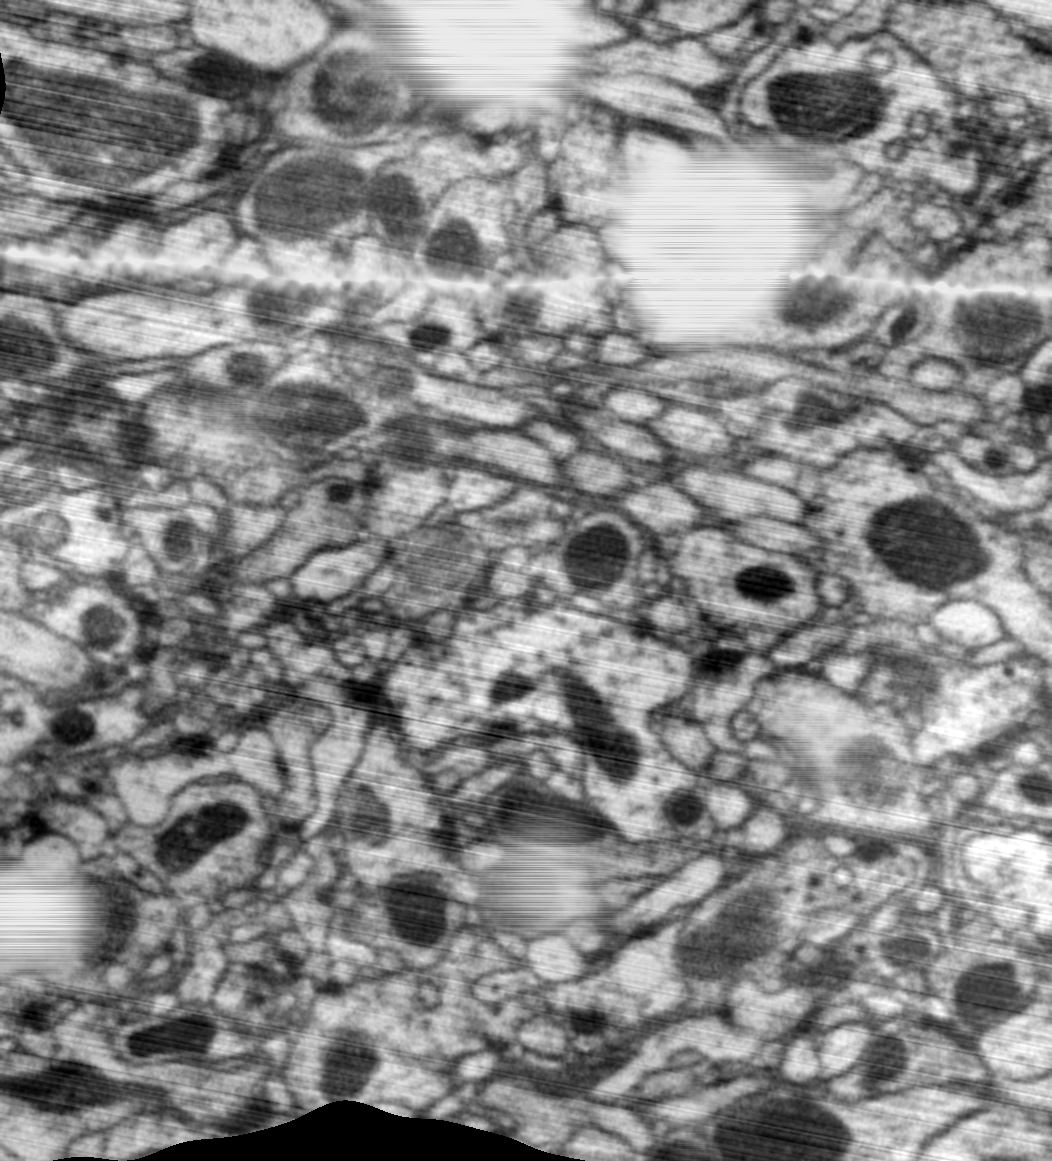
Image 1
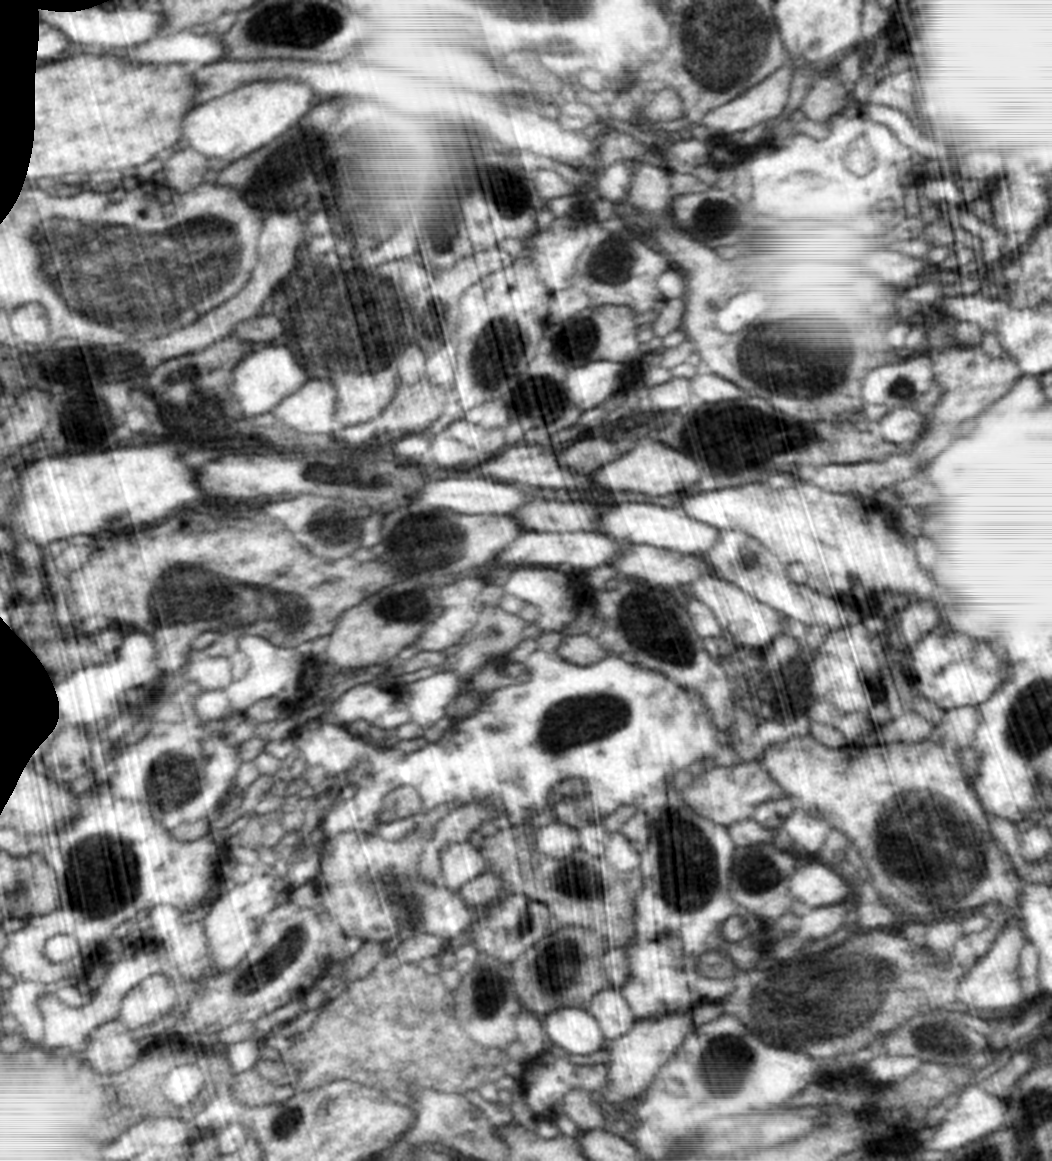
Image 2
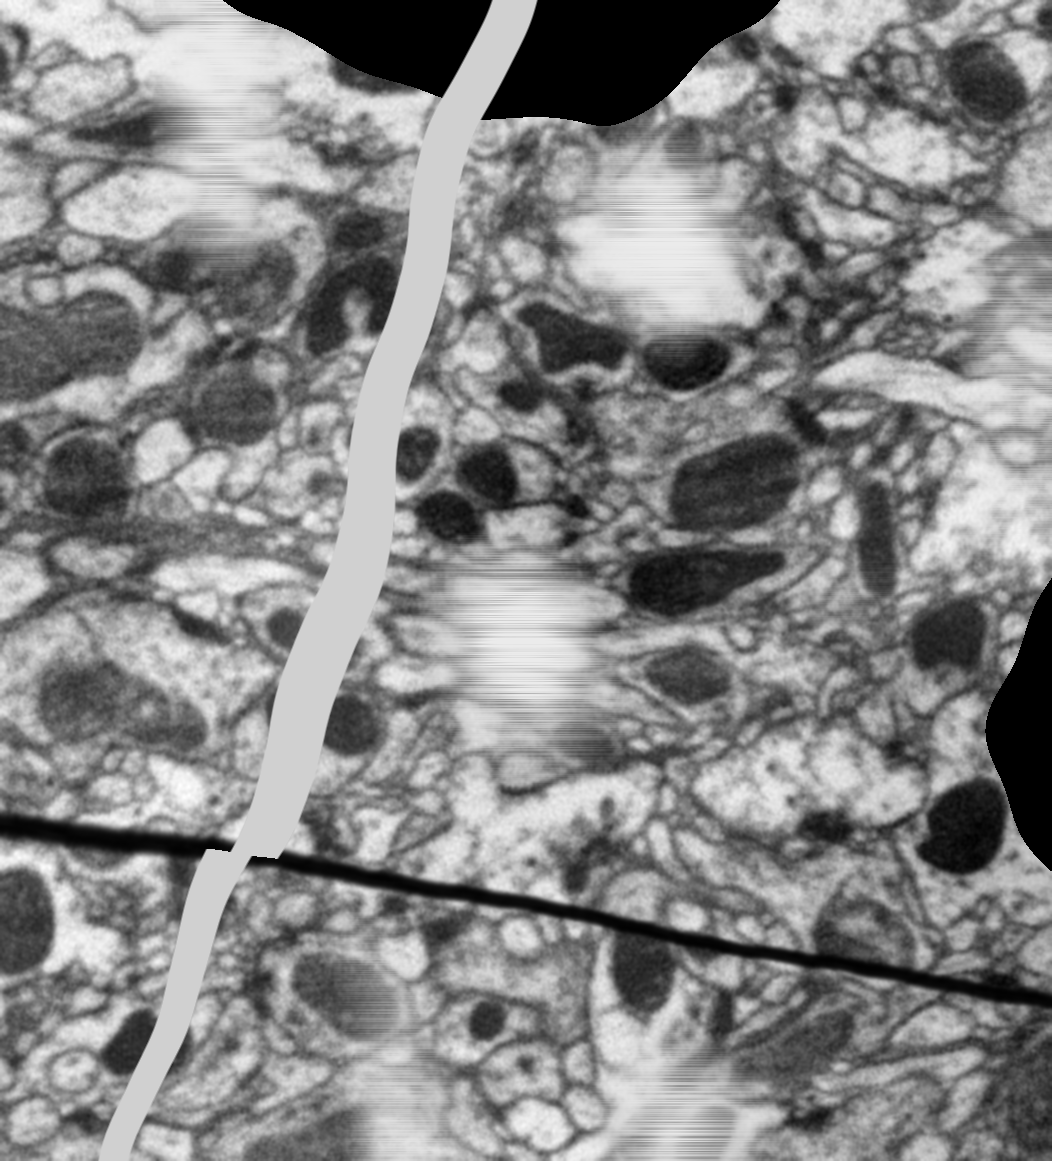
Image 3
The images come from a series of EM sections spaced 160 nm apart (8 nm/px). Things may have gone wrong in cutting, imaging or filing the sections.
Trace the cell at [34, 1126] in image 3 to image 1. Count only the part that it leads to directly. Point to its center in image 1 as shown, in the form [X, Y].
[51, 858]

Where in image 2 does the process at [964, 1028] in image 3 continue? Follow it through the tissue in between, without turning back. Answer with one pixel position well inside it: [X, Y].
[917, 823]

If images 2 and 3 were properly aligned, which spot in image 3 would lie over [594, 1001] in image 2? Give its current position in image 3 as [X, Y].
[574, 1097]

